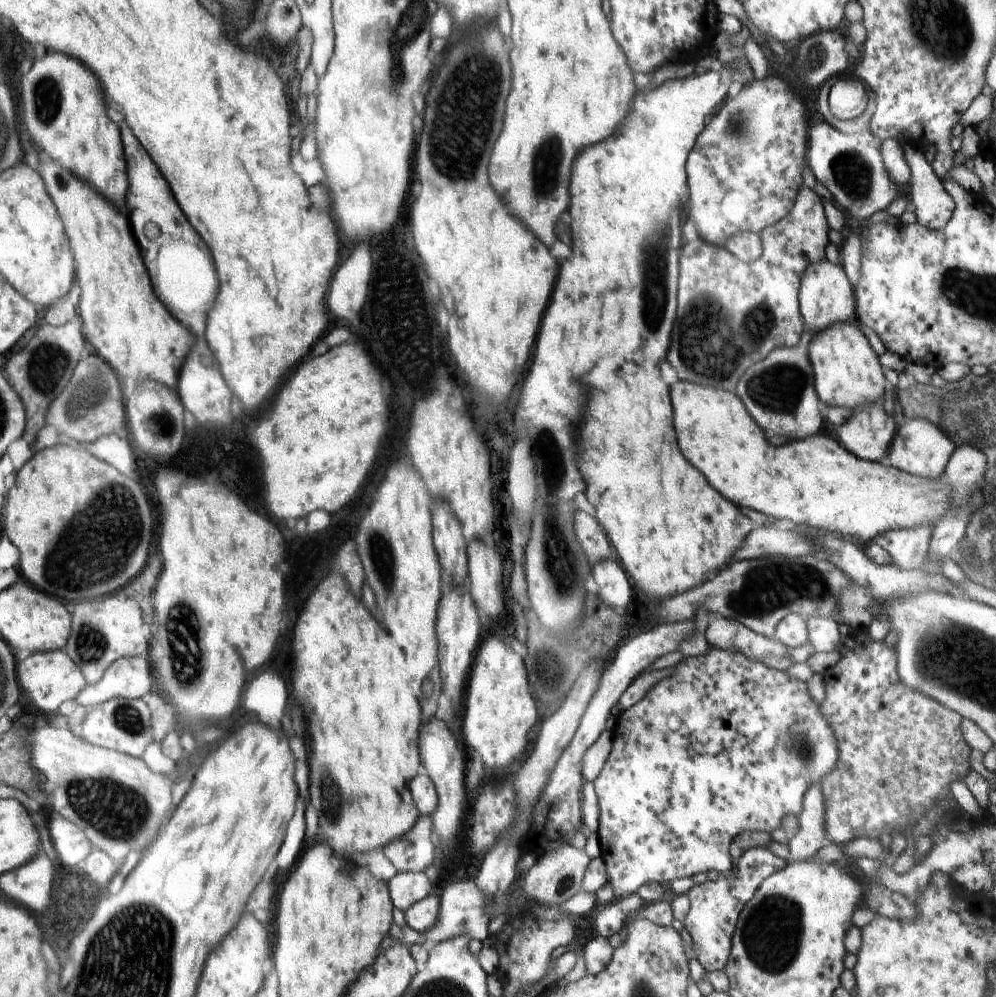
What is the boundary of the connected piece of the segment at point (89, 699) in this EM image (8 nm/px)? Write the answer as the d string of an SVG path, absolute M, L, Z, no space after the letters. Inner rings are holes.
M122 658L109 667L101 681L87 684L75 701L64 702L58 713L68 717L76 705L94 708L115 697L146 698L150 692L146 678L150 678L150 666L144 658ZM142 672L146 672L146 676L142 676Z

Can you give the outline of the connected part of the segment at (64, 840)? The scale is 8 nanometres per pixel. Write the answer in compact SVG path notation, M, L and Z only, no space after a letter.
M57 815L50 816L50 838L57 856L68 866L78 864L90 854L90 842L76 824Z

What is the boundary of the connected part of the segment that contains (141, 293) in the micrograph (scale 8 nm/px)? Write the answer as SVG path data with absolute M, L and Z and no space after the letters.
M42 149L34 151L48 192L54 194L53 201L61 217L66 218L65 229L73 247L74 262L78 262L77 277L82 294L79 315L86 342L90 342L91 348L96 348L96 352L120 374L132 376L134 380L146 376L166 386L174 386L178 370L186 352L194 346L194 340L156 298L136 237L128 224L126 208L112 206L94 187L60 166Z

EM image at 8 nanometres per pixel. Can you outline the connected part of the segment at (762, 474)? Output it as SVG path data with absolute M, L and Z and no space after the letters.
M674 382L670 386L670 396L674 406L672 426L676 430L678 448L688 462L700 470L710 486L726 496L726 500L736 504L740 502L742 507L746 506L776 521L788 520L794 525L829 531L866 545L874 541L874 536L890 530L918 528L924 524L935 526L948 510L951 510L949 515L952 517L960 510L960 501L957 501L954 492L948 492L948 484L942 476L936 480L914 478L887 463L866 462L847 452L835 437L812 434L800 442L772 448L764 440L760 426L756 426L752 416L746 412L740 398L730 392L690 382Z

